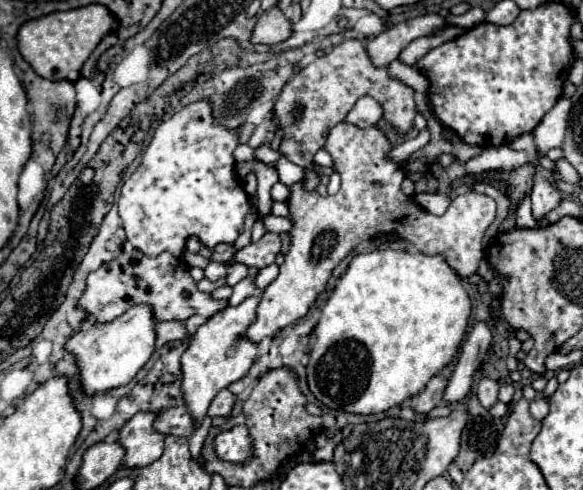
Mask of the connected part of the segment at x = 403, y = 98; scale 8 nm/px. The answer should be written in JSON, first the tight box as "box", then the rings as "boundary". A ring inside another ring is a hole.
{"box":[274,39,416,191],"boundary":[[[346,39],[342,41],[340,45],[336,45],[332,51],[328,51],[326,55],[322,57],[316,57],[310,65],[306,65],[300,73],[296,73],[282,89],[280,97],[276,99],[274,103],[274,111],[276,111],[276,121],[278,121],[278,127],[284,129],[288,141],[284,141],[284,149],[280,149],[282,155],[286,155],[292,163],[300,165],[302,169],[306,169],[306,175],[302,179],[302,185],[304,189],[312,191],[320,185],[320,175],[314,173],[310,167],[312,167],[312,157],[318,149],[324,147],[326,143],[326,137],[330,133],[330,129],[338,123],[338,121],[344,121],[346,115],[350,113],[350,109],[354,107],[354,103],[362,97],[362,95],[370,95],[374,97],[382,109],[384,109],[384,117],[394,125],[398,127],[398,131],[408,131],[412,121],[414,121],[414,115],[416,115],[416,103],[414,103],[414,91],[410,87],[406,87],[404,83],[400,81],[394,81],[388,77],[386,69],[376,69],[372,63],[370,63],[370,57],[364,49],[364,43],[358,41],[358,39]]]}

